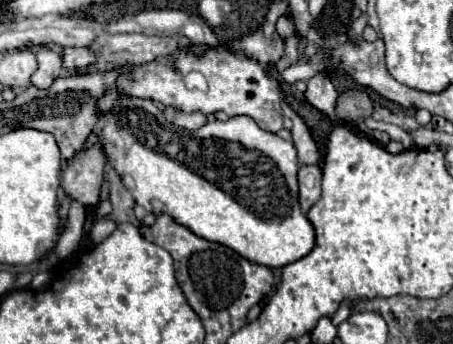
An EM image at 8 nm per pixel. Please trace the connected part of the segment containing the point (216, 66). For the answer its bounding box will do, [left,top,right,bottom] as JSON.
[114,47,282,131]

